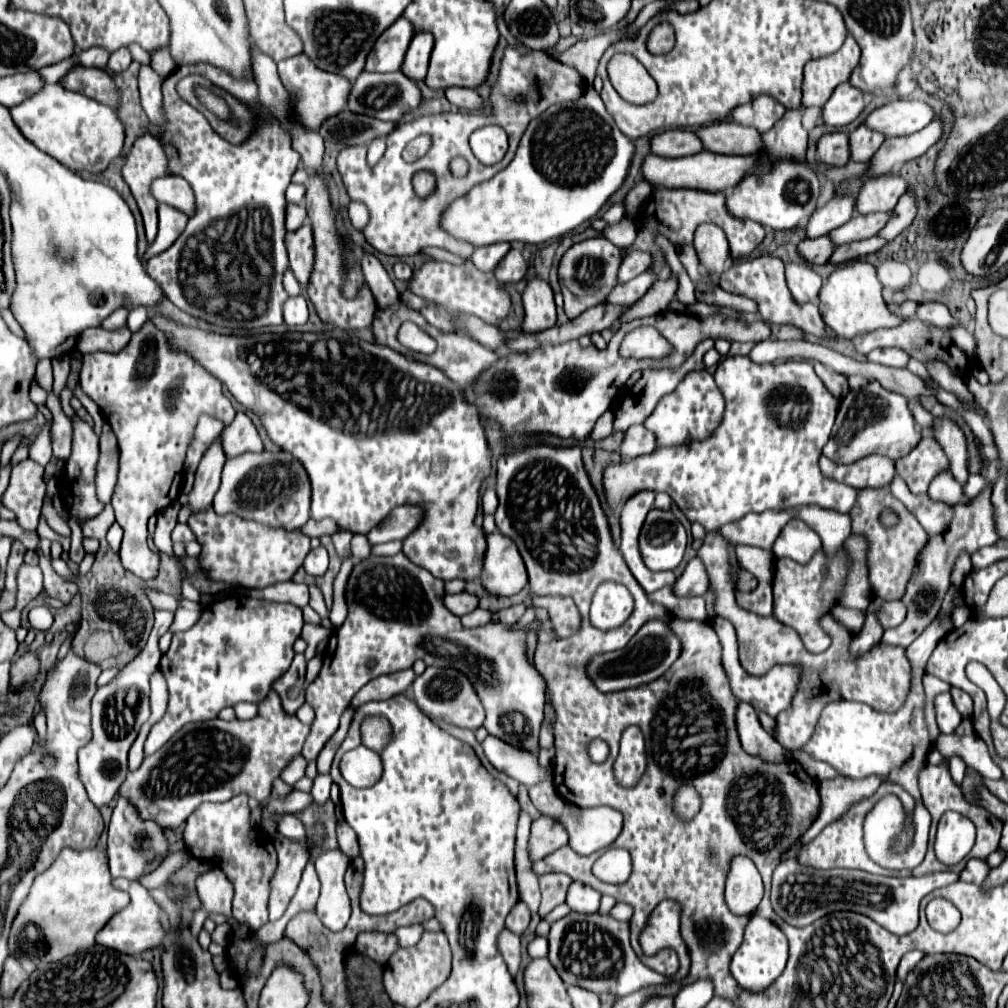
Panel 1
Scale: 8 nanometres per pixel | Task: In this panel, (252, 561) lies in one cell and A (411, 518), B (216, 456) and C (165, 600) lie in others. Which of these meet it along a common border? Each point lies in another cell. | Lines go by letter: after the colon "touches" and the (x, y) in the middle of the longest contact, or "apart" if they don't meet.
A: apart
B: touches (201, 510)
C: apart

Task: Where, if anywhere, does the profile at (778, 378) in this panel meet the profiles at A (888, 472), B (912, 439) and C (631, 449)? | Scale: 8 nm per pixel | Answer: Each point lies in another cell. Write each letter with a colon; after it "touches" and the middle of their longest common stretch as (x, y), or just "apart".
A: touches (834, 480)
B: touches (831, 429)
C: touches (640, 454)

